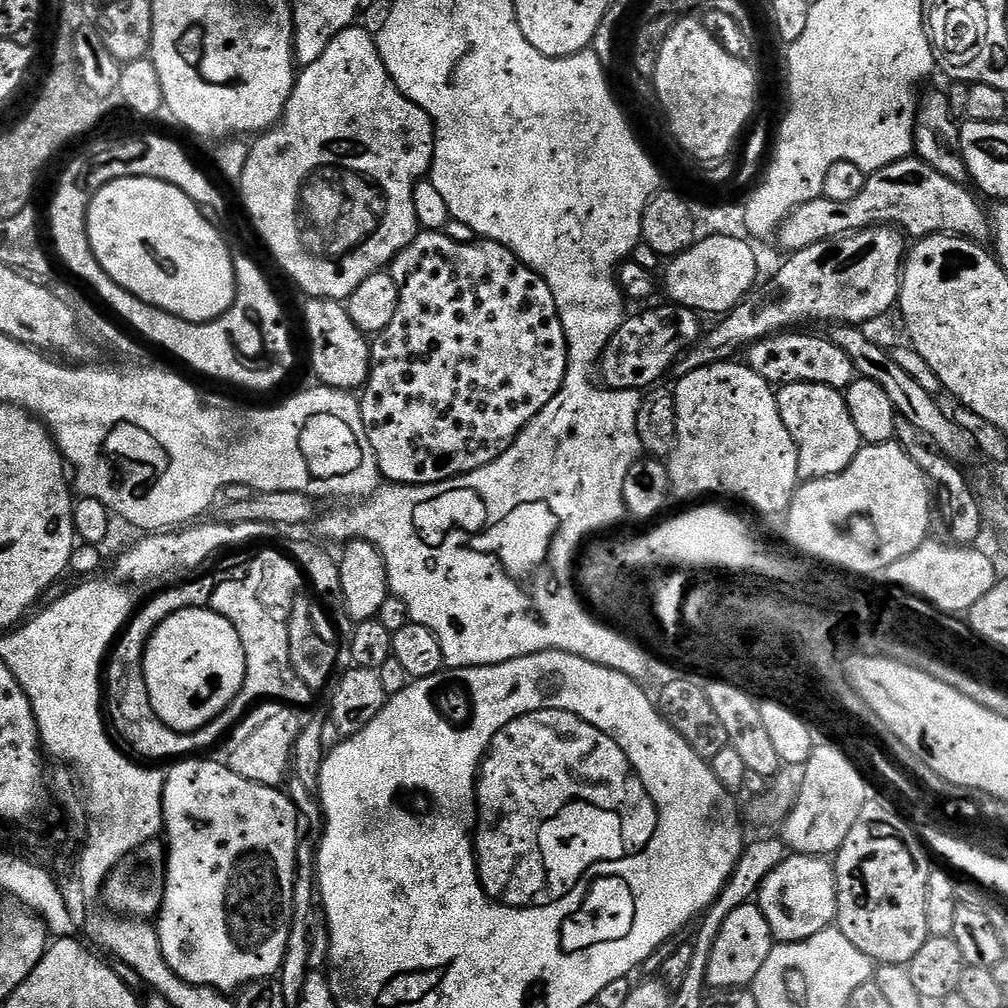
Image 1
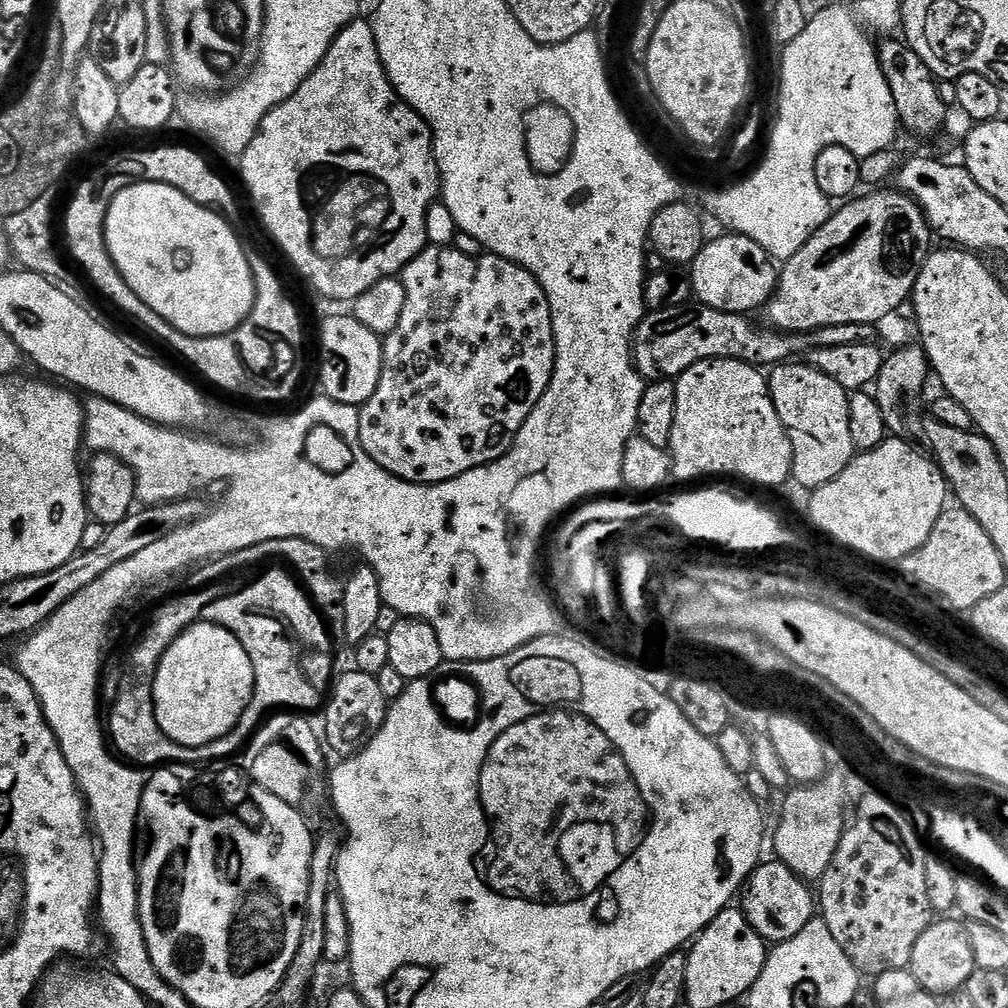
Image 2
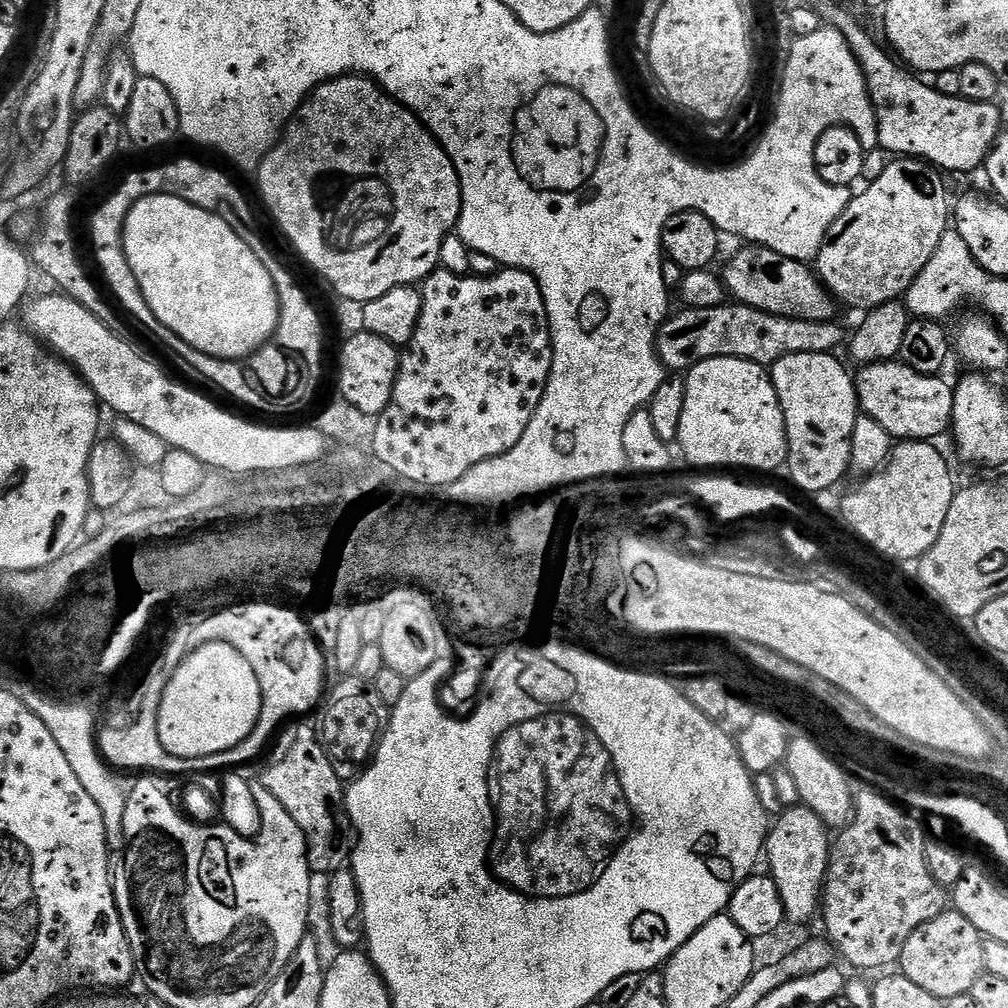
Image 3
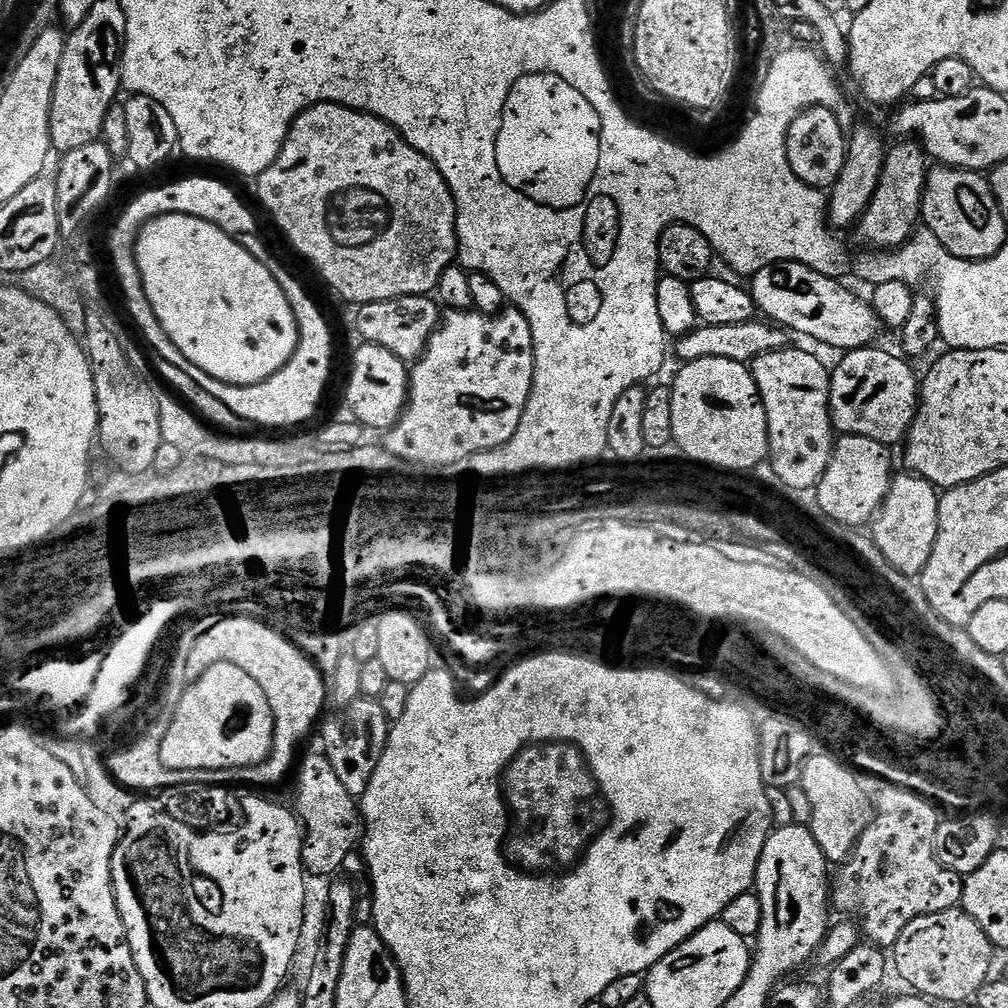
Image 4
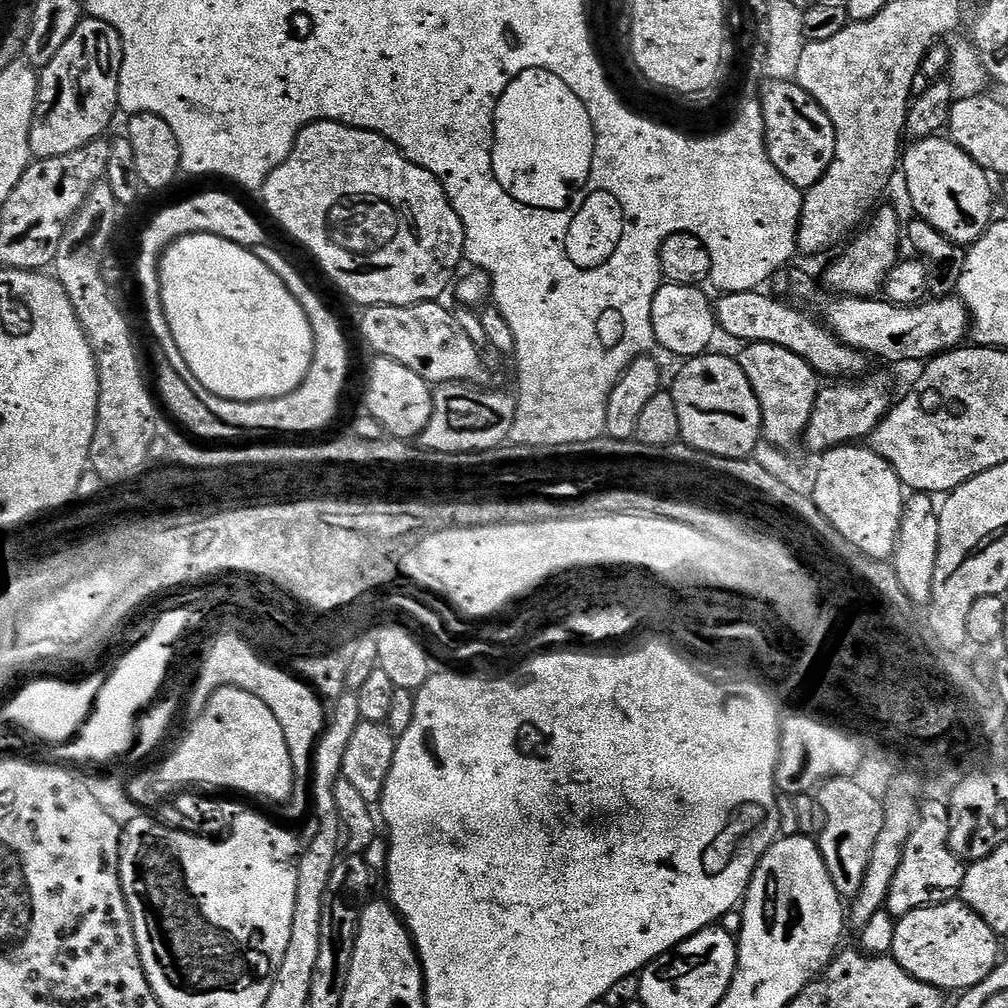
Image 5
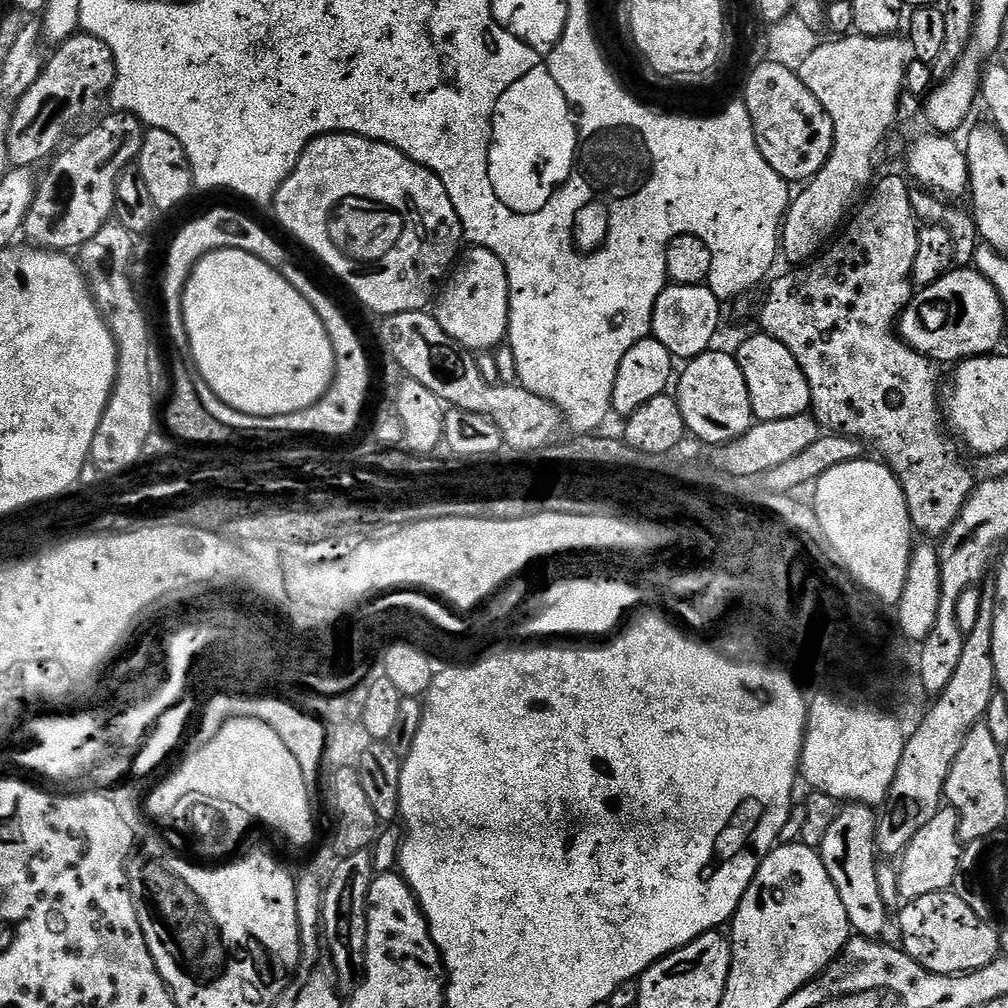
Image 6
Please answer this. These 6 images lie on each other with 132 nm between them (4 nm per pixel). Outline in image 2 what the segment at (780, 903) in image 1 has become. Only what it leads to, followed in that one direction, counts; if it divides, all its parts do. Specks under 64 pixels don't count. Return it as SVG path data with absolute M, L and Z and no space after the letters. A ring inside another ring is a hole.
M775 862L773 864L757 864L748 877L743 889L742 911L744 917L754 926L754 930L765 942L775 946L802 934L802 930L813 920L818 912L818 900L807 883L801 880L794 870L786 865Z

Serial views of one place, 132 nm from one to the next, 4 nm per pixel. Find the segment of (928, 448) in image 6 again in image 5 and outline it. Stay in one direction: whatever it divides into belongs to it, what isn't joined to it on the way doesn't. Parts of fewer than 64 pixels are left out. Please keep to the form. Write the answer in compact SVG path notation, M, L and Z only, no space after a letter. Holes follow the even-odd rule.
M883 208L871 217L872 225L870 220L867 227L843 249L845 252L825 270L824 280L833 288L833 293L872 298L883 289L889 270L897 262L896 251L900 248L900 240L902 244L902 220L900 224L899 214L892 208ZM757 290L754 292L726 292L723 293L719 297L721 300L718 299L715 301L714 307L715 307L715 314L716 314L716 322L719 328L719 331L721 333L733 336L736 340L744 340L743 342L747 342L748 344L777 344L778 346L782 346L786 350L790 350L794 354L798 354L799 356L804 359L804 361L807 362L807 364L817 372L821 377L824 376L834 376L830 378L852 378L855 377L857 374L860 374L858 372L862 371L864 368L864 360L866 361L865 353L860 351L857 348L852 348L848 345L848 343L844 343L839 339L839 337L836 336L835 332L832 331L831 328L825 326L819 319L811 320L810 317L807 316L806 313L803 312L803 307L797 306L795 303L789 302L787 299L784 298L777 298L775 295L769 294L767 291L764 290Z

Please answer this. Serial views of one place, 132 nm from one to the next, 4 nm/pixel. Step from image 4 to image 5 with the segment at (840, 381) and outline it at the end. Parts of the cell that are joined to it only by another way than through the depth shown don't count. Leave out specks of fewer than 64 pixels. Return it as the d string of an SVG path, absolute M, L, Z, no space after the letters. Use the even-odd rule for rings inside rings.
M874 374L862 382L856 378L850 382L834 382L832 386L817 391L814 411L804 435L809 453L824 453L831 448L841 447L865 439L888 413L894 402L892 382L884 374Z

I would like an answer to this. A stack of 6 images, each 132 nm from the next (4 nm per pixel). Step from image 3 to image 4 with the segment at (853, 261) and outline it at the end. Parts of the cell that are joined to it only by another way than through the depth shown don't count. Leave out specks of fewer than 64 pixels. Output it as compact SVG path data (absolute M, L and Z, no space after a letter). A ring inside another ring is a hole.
M904 138L887 149L884 169L874 198L858 221L860 236L876 250L891 250L907 244L921 223L921 208L930 171L930 157L915 139Z

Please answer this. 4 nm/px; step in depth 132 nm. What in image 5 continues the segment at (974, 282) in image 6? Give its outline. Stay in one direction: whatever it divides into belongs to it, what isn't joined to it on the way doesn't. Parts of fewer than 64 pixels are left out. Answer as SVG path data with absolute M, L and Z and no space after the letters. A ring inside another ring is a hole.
M840 294L832 299L836 300L830 301L824 308L823 319L827 327L850 347L859 349L869 357L881 356L892 364L900 364L903 360L927 362L941 352L961 347L970 332L968 307L955 295L928 298L913 308L890 304L884 298Z

